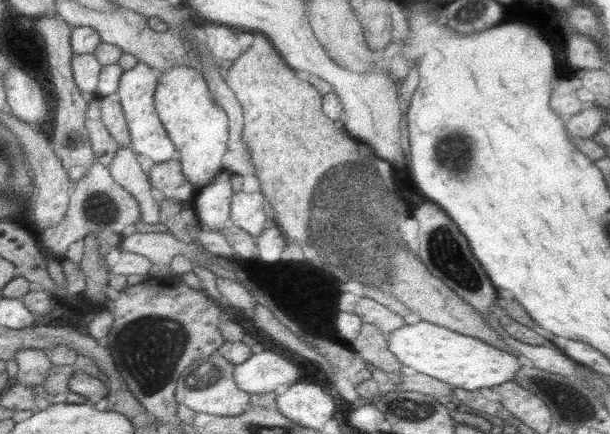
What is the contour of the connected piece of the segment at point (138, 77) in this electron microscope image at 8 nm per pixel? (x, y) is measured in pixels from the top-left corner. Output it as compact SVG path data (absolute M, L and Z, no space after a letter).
M138 62L136 66L132 66L130 70L124 70L120 80L118 80L118 102L124 110L124 118L130 130L130 148L138 154L148 156L152 162L168 162L178 158L176 146L172 144L172 140L168 138L168 132L164 130L164 126L160 124L158 116L156 116L156 106L154 106L154 92L156 92L156 84L158 84L158 72L152 70L148 64Z

